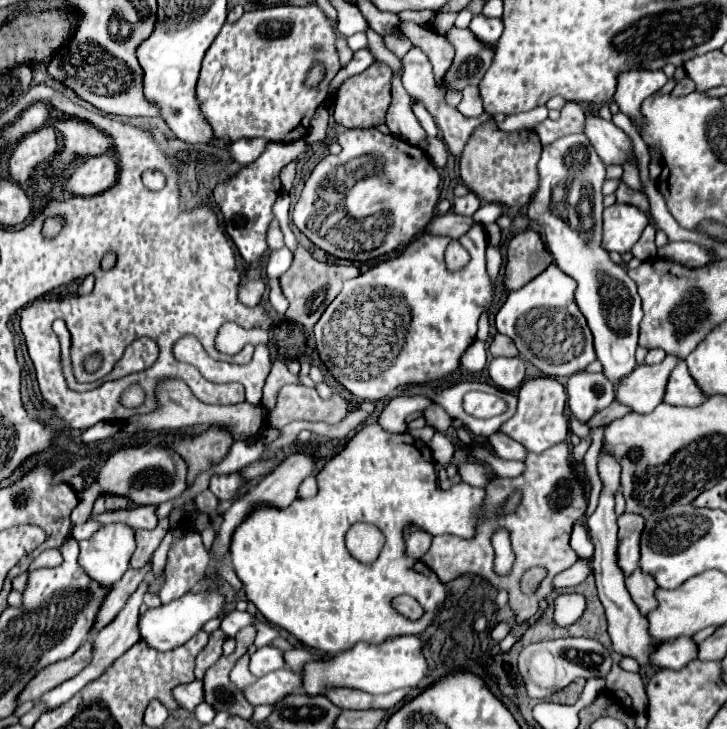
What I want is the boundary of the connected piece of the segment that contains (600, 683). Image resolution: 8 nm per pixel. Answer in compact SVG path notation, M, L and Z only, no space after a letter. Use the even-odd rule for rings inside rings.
M588 678L586 686L584 686L584 692L582 692L582 698L580 698L580 702L576 706L578 708L588 706L604 688L606 688L606 680L604 678Z

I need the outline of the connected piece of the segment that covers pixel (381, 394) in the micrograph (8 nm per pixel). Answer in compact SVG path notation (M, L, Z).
M474 224L458 242L470 252L470 262L458 270L448 272L444 264L444 250L450 244L448 236L422 232L404 252L392 260L380 262L358 278L346 280L342 292L324 310L314 326L316 348L320 360L332 376L348 388L358 400L382 400L402 386L434 382L460 366L464 350L476 338L476 322L484 306L492 300L492 286L486 274L486 236L480 224Z

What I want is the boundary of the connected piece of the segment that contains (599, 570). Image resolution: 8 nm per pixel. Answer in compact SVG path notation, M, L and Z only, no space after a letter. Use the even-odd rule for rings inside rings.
M600 450L598 456L598 476L602 480L602 492L600 492L600 500L598 500L598 508L596 512L588 518L588 534L596 546L594 552L594 574L596 574L596 586L598 586L598 596L600 602L606 608L606 618L608 618L608 634L612 638L612 650L634 658L640 666L648 666L650 664L650 654L654 652L652 648L652 636L648 632L648 620L638 612L636 604L632 602L632 598L628 596L628 590L624 586L624 574L616 564L616 534L618 534L618 526L616 526L616 512L614 512L614 494L620 490L620 464L616 464L616 458L610 452Z

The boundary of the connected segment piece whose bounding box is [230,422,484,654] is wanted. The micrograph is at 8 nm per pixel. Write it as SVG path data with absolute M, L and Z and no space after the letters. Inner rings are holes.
M370 422L370 424L368 424L364 430L360 430L348 444L352 444L352 446L346 446L340 454L336 454L330 462L326 462L326 466L318 472L318 476L316 476L316 478L318 478L318 494L316 494L314 498L298 498L298 500L294 500L288 508L254 508L254 510L246 516L246 520L242 520L242 524L236 526L236 532L232 532L232 542L230 542L230 560L232 560L232 566L234 566L236 574L238 574L238 578L240 578L242 584L244 584L246 598L262 612L262 616L264 616L268 622L272 622L272 624L288 630L288 632L290 632L292 636L296 636L302 644L306 644L306 646L310 646L310 648L316 648L316 650L320 650L320 652L324 652L324 654L344 652L346 648L356 646L358 642L382 644L382 642L388 640L388 638L408 636L408 634L422 634L422 632L432 624L432 620L436 618L436 614L442 610L444 600L446 600L446 590L444 590L444 586L438 582L438 576L436 576L426 564L422 564L422 562L418 562L418 560L410 560L410 558L404 556L402 530L404 530L404 526L408 526L408 524L416 524L418 528L422 528L422 530L426 530L426 532L430 532L430 534L454 534L454 536L460 536L460 538L468 540L468 538L474 536L474 512L478 510L478 506L480 506L482 500L484 500L484 490L482 490L482 488L474 488L474 486L470 486L470 484L466 484L466 482L458 482L458 484L454 484L454 486L448 488L448 490L439 488L436 482L437 473L430 448L428 448L422 440L414 438L414 436L408 434L408 432L404 432L404 434L392 434L392 432L386 432L380 424ZM356 522L374 524L374 526L378 526L378 528L382 530L382 534L386 536L386 544L384 544L384 548L382 548L382 552L380 552L380 556L378 556L378 560L376 560L374 564L362 564L362 562L358 562L358 560L346 550L346 546L344 546L344 536L346 536L348 528L350 528L352 524L356 524ZM400 594L410 594L410 596L414 596L414 598L420 602L420 606L424 608L424 616L422 616L420 620L406 620L404 616L400 616L400 612L394 612L392 600L394 600L396 596L400 596Z

